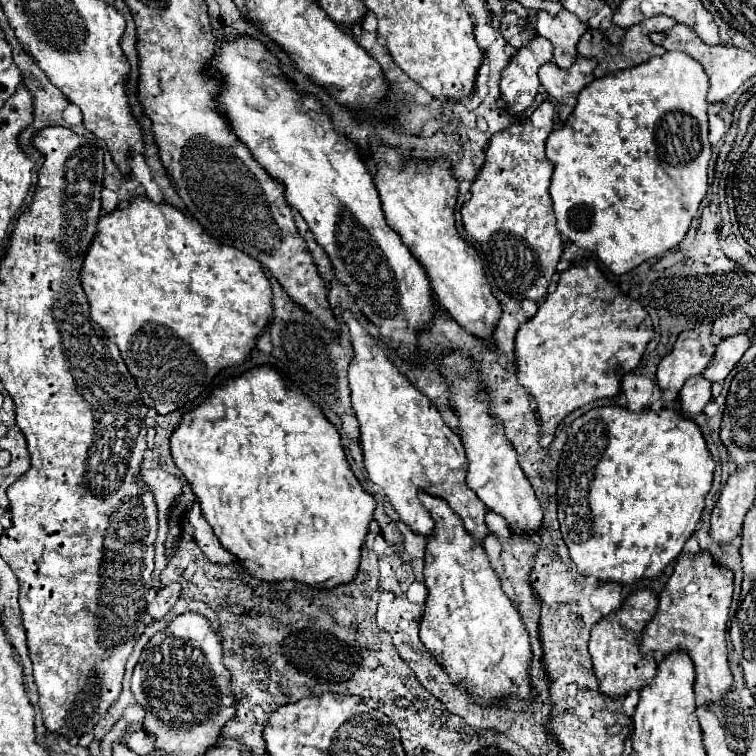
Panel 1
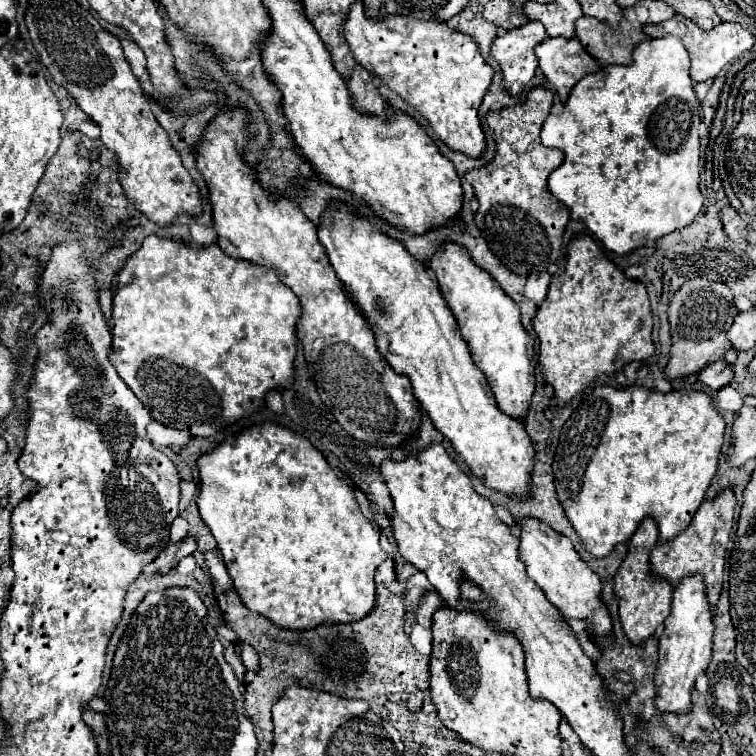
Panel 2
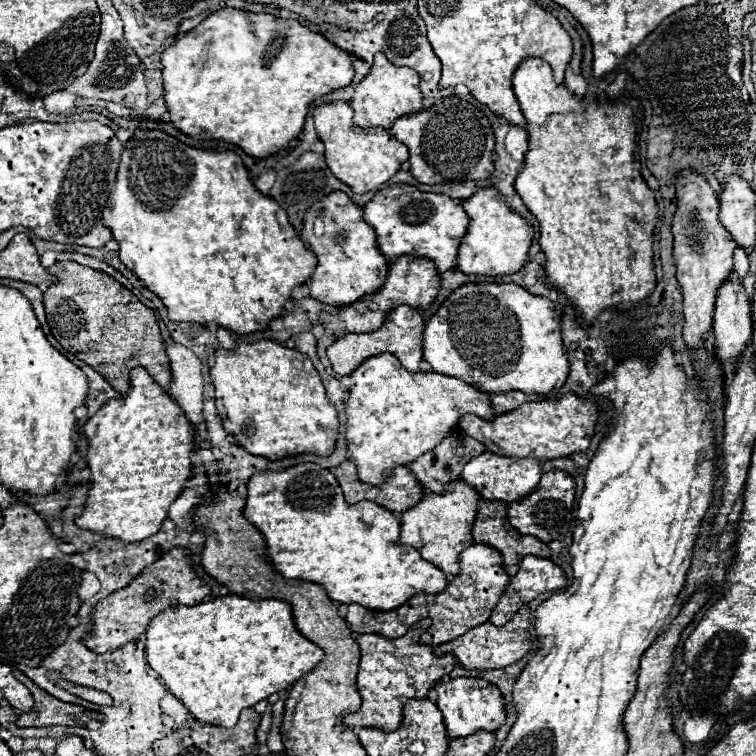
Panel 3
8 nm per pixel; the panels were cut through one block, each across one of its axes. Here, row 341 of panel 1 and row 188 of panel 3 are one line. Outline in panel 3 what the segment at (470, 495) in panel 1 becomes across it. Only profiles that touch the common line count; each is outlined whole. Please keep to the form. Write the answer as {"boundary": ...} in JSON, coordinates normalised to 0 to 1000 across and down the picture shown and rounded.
{"boundary":[[[434,135],[413,146],[415,164],[421,183],[429,188],[431,217],[439,230],[460,243],[468,257],[481,257],[489,251],[500,251],[511,238],[516,238],[526,225],[529,217],[540,212],[540,196],[521,183],[508,169],[481,172],[466,161],[466,143],[460,135]]]}

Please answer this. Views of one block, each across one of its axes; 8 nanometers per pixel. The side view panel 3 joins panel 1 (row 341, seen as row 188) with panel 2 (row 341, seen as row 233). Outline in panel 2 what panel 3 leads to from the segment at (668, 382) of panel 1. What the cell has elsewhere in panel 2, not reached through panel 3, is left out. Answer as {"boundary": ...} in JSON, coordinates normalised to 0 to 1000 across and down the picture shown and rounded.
{"boundary":[[[937,368],[910,370],[889,394],[884,405],[886,421],[886,442],[889,442],[889,463],[886,479],[878,487],[878,495],[886,503],[905,500],[926,492],[929,487],[955,476],[958,466],[966,463],[966,452],[960,447],[963,434],[968,431],[976,410],[971,407],[971,389],[955,373],[944,373]]]}

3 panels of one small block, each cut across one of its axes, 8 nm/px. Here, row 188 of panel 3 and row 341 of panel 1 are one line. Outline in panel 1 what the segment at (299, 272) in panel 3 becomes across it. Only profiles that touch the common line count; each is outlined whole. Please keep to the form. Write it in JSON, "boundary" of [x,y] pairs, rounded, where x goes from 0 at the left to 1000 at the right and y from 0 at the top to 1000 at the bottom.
{"boundary":[[[177,262],[167,275],[159,275],[153,280],[143,283],[143,286],[132,286],[127,317],[122,320],[122,328],[116,331],[116,339],[111,339],[108,381],[111,381],[114,394],[119,399],[122,423],[130,431],[135,431],[143,450],[148,450],[159,460],[159,466],[164,471],[164,479],[167,479],[172,495],[177,497],[177,503],[180,503],[180,508],[188,519],[190,534],[196,540],[204,540],[206,545],[212,545],[217,550],[228,548],[228,545],[238,542],[241,537],[246,537],[249,532],[259,529],[275,513],[275,508],[283,503],[283,497],[288,492],[294,492],[296,487],[317,484],[328,474],[333,460],[339,458],[341,444],[347,444],[347,439],[352,439],[352,434],[357,431],[357,426],[362,421],[360,381],[357,381],[357,370],[352,368],[349,352],[344,347],[339,347],[328,336],[323,336],[323,333],[317,333],[307,325],[280,323],[278,312],[270,307],[270,302],[265,299],[262,291],[246,288],[238,278],[233,278],[225,270],[204,270],[196,262]]]}

